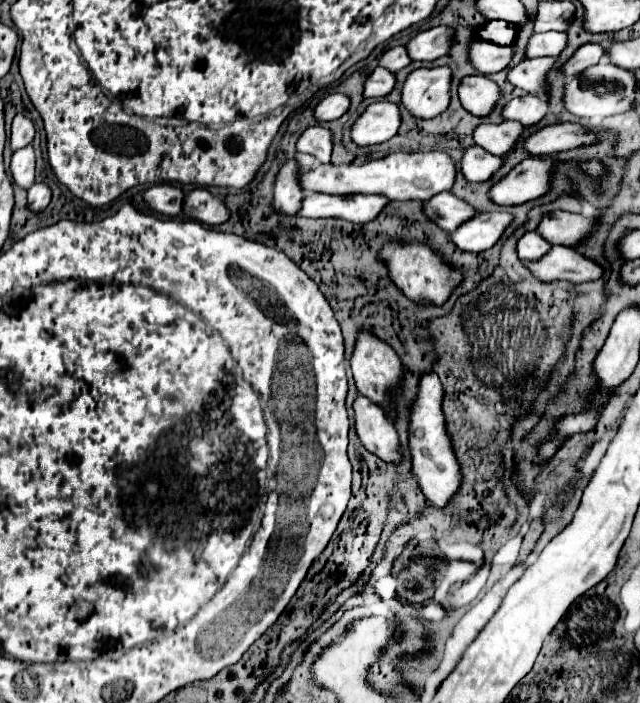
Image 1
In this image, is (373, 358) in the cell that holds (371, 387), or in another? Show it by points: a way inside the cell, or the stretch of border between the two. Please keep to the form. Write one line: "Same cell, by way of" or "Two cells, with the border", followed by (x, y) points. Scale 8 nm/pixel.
Same cell, by way of (361, 373)

